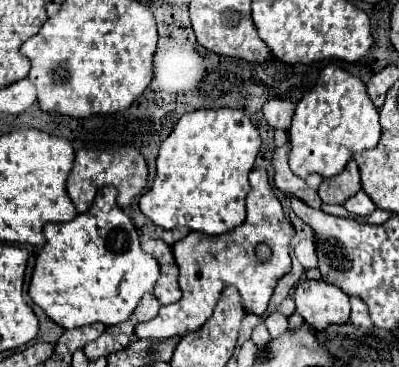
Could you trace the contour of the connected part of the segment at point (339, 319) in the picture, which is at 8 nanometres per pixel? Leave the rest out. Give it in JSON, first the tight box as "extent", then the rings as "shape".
{"extent":[293,281,349,331],"shape":[[[303,281],[293,293],[297,313],[317,331],[349,321],[349,297],[325,281]]]}

